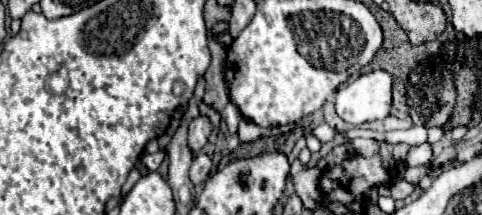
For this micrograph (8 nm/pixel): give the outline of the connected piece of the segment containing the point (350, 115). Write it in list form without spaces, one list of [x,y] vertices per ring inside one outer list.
[[[370,71],[346,83],[336,93],[336,113],[350,125],[384,119],[392,103],[392,77],[386,71]]]

